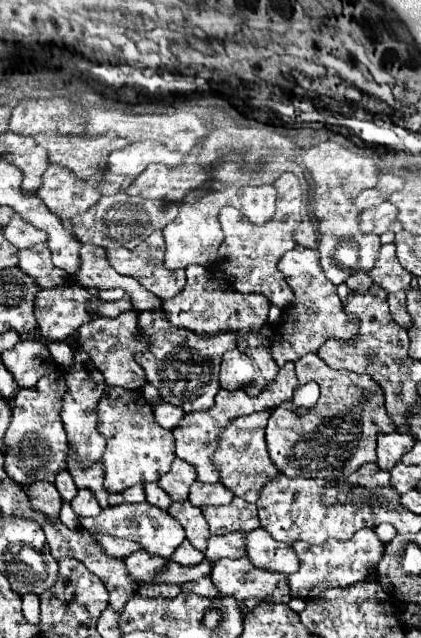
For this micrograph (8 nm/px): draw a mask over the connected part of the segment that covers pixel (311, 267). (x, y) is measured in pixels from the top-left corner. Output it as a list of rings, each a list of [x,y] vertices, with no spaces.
[[[296,245],[290,253],[286,253],[280,259],[278,269],[284,273],[286,283],[292,287],[296,295],[294,307],[292,307],[294,313],[282,315],[276,329],[276,341],[270,347],[270,355],[274,357],[278,367],[282,367],[288,361],[298,361],[306,353],[316,353],[318,347],[322,347],[328,339],[334,339],[334,337],[352,343],[358,331],[356,319],[344,313],[342,301],[338,299],[338,293],[336,293],[336,285],[328,281],[320,269],[318,251]]]

